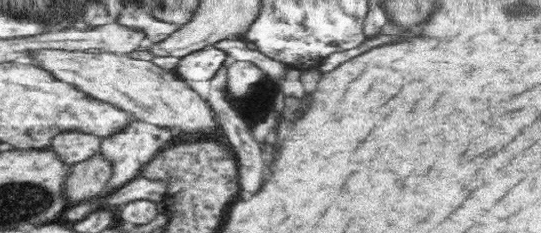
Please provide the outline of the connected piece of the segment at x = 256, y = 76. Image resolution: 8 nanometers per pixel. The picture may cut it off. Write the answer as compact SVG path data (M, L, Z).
M232 61L227 67L227 91L230 97L243 97L263 79L264 72L249 61Z

